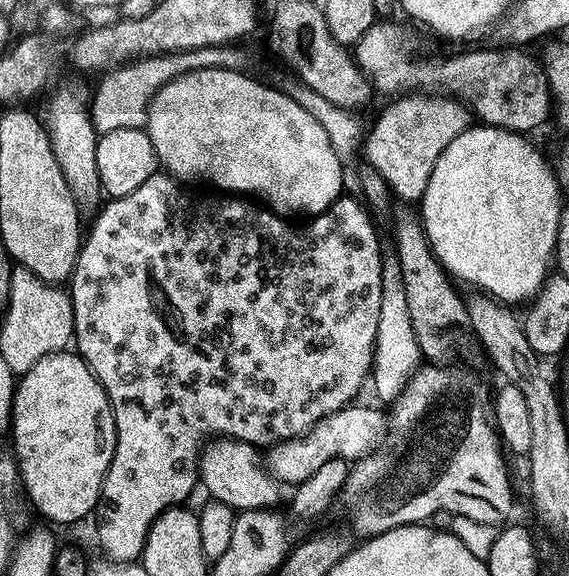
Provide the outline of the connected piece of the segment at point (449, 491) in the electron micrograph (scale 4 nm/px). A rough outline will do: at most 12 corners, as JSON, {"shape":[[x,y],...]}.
{"shape":[[421,365],[351,463],[360,536],[516,502],[470,371]]}

